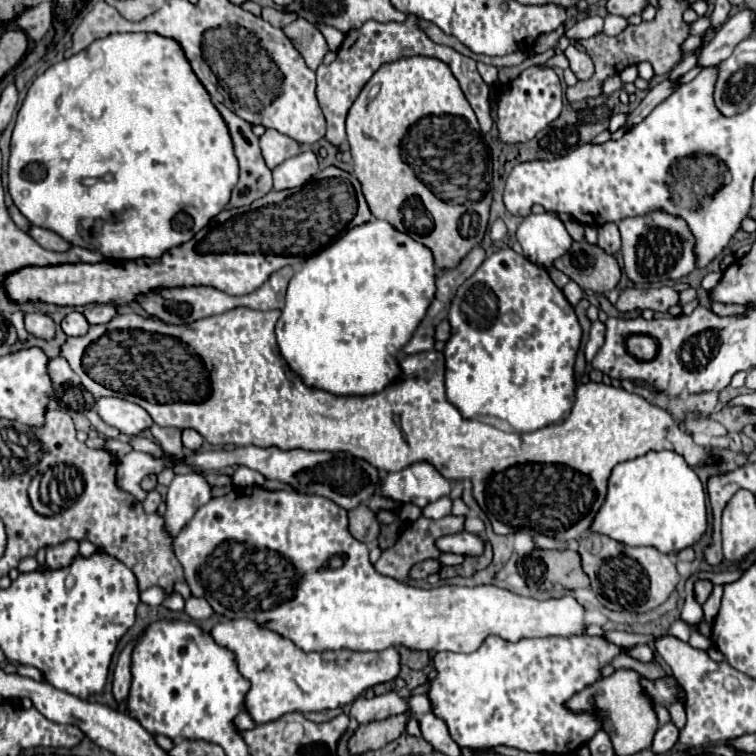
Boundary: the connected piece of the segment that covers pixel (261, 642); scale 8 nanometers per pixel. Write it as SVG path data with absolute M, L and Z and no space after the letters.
M232 619L218 623L210 635L216 643L232 649L236 653L238 671L250 679L252 687L246 695L246 709L252 719L262 725L274 719L280 719L286 713L300 711L324 711L344 707L354 703L366 689L388 683L400 675L400 653L396 647L384 651L322 651L322 653L306 653L294 645L294 641L274 633L258 625L258 621L250 619Z

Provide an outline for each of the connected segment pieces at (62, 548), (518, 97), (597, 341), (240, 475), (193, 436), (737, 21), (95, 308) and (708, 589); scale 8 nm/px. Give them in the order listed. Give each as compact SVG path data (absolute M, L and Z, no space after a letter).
M64 541L58 545L50 545L46 549L46 565L52 569L66 567L70 561L78 555L78 543L76 541Z
M530 67L522 71L498 99L498 137L508 145L530 141L538 131L550 125L550 121L554 121L558 113L562 113L562 87L558 75L552 67Z
M594 321L590 329L590 339L586 343L586 361L592 361L598 349L604 345L604 335L606 335L606 325L602 321Z
M238 467L236 473L232 475L232 483L236 487L246 487L246 485L258 485L258 487L262 487L264 481L266 479L262 477L262 473L258 473L254 469L248 469L248 467Z
M184 429L182 431L182 443L188 451L198 451L202 445L202 435L194 429Z
M742 9L736 15L732 15L712 37L712 41L700 49L698 67L702 69L718 67L726 57L730 57L730 53L740 41L752 35L752 25L754 25L754 11Z
M90 305L84 309L84 317L90 325L108 323L112 317L116 317L116 307L114 305Z
M696 581L696 585L694 585L694 595L696 595L696 601L702 605L708 597L710 597L710 593L712 593L712 583L710 581Z

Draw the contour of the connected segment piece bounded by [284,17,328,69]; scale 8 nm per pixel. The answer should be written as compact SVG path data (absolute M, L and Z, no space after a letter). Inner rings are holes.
M302 17L292 21L290 25L286 25L284 33L296 43L302 57L306 59L306 65L310 69L318 69L324 55L328 53L328 45L326 45L324 35L312 23L308 23Z

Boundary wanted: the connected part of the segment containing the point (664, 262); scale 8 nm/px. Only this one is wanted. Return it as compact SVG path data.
M662 209L638 217L626 217L618 223L622 233L624 271L634 283L658 283L666 279L682 279L696 269L694 235L682 217L674 217Z

